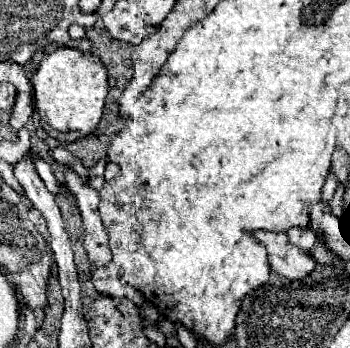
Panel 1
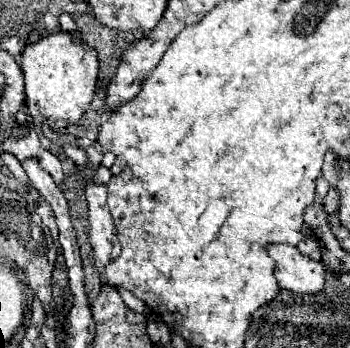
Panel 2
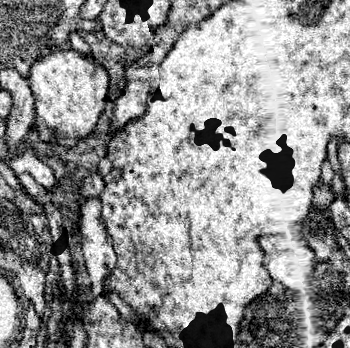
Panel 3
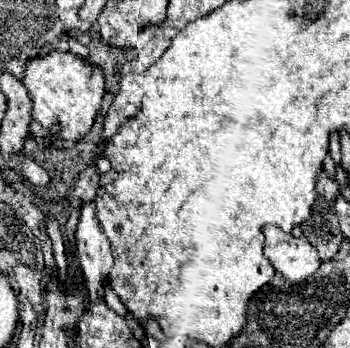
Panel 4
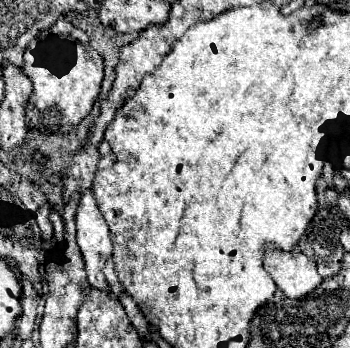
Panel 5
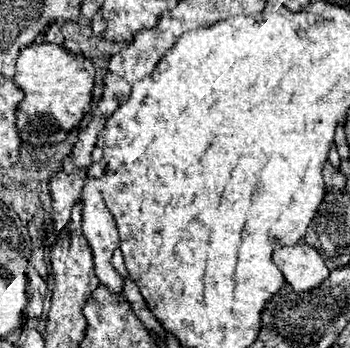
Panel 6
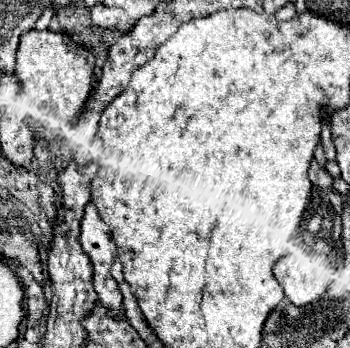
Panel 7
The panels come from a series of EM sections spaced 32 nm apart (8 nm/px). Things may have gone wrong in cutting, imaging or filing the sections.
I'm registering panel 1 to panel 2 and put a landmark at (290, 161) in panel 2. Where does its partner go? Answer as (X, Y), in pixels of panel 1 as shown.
(298, 154)

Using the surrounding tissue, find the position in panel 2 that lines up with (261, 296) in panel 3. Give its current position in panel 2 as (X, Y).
(271, 304)

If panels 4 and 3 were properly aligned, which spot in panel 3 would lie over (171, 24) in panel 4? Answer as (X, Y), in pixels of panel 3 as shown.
(172, 24)

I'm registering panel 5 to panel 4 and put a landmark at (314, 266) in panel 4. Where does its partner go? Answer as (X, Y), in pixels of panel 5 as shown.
(314, 281)

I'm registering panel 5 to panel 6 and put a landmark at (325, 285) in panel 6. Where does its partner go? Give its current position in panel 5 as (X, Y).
(318, 294)

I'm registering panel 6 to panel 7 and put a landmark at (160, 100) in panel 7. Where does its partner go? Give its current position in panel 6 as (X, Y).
(159, 112)

